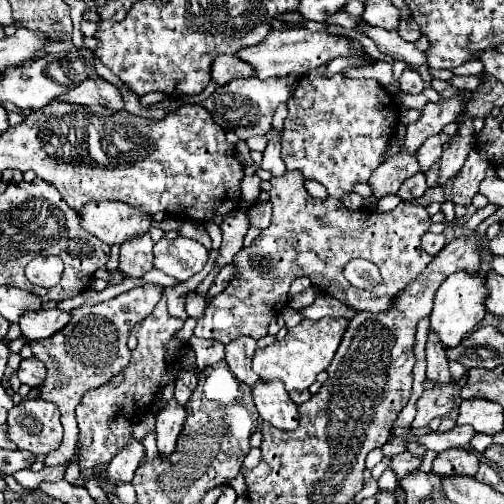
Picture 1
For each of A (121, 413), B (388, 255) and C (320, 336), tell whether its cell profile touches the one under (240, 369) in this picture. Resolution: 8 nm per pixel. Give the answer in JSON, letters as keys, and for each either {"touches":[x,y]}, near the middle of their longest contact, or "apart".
{"A":"apart","B":{"touches":[240,337]},"C":{"touches":[252,367]}}

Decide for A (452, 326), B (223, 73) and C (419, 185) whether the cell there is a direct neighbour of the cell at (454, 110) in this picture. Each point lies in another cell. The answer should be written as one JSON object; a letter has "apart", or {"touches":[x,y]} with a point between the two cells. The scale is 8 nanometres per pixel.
{"A":"apart","B":"apart","C":"apart"}

